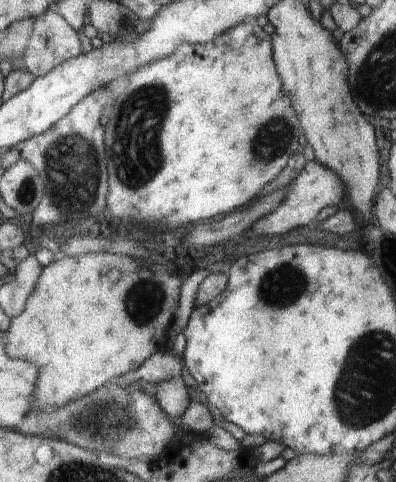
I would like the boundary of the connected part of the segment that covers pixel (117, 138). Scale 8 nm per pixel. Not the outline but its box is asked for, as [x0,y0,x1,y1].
[105,19,301,233]

